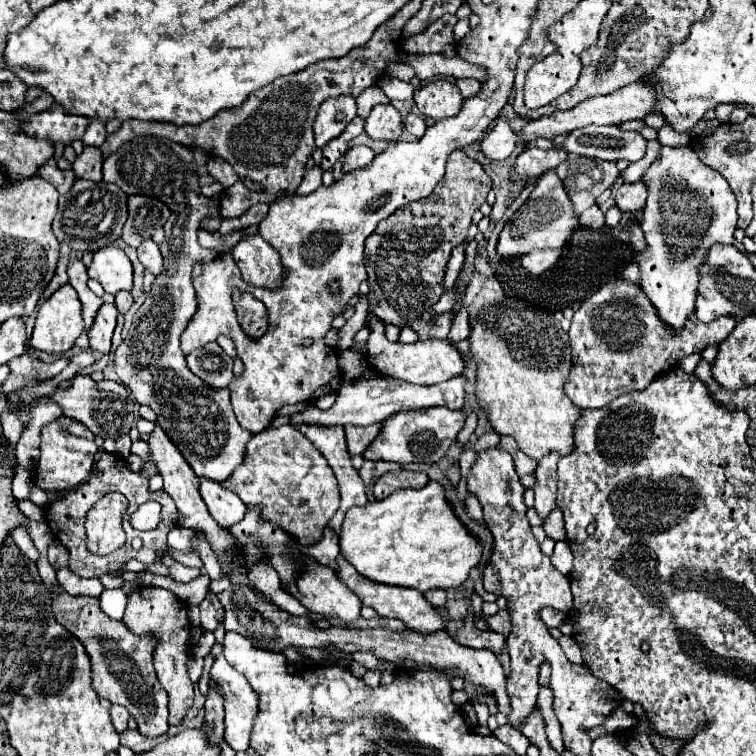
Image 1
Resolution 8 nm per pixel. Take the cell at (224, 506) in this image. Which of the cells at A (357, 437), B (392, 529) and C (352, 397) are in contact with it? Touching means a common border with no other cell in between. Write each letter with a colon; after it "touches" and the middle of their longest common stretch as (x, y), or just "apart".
A: apart
B: apart
C: apart

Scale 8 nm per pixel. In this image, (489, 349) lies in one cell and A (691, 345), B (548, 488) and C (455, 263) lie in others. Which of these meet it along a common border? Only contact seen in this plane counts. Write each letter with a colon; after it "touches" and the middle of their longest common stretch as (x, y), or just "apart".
A: touches (568, 375)
B: touches (548, 454)
C: apart

